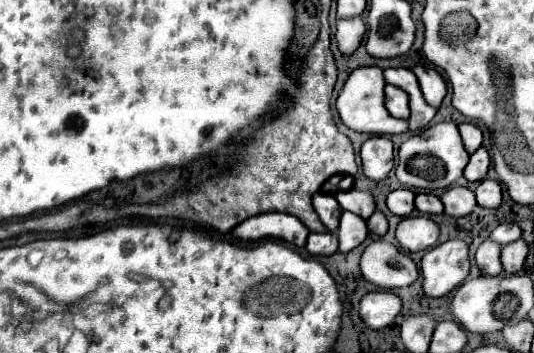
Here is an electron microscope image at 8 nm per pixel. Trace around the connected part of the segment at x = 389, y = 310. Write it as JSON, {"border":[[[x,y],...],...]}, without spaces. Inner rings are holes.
{"border":[[[372,291],[360,299],[360,317],[370,329],[382,329],[394,323],[400,307],[400,297],[392,291]]]}

